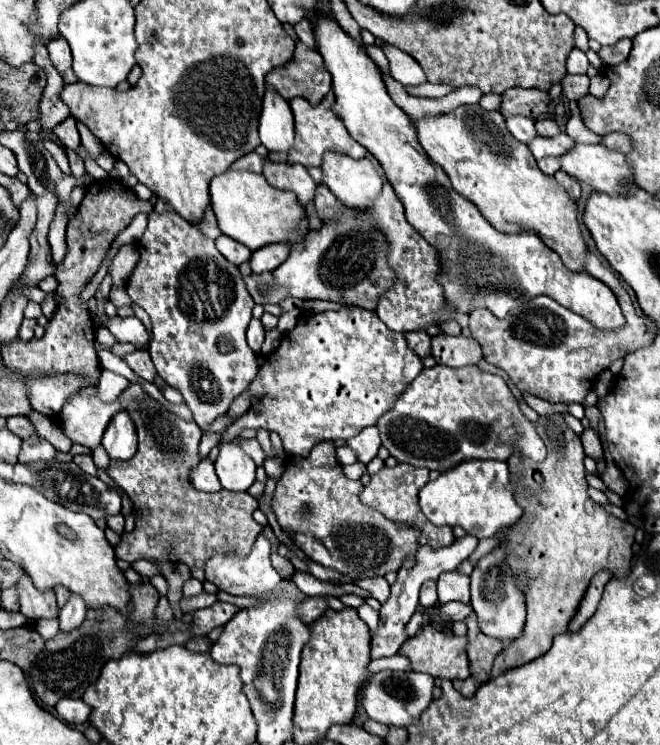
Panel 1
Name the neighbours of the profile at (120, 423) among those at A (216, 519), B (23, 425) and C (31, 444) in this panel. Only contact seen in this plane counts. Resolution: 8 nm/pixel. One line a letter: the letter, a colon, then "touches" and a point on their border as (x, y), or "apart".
A: touches (136, 437)
B: apart
C: apart

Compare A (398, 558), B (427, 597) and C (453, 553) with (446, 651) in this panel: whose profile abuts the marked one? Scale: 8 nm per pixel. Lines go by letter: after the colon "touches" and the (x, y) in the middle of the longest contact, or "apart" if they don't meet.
A: apart
B: apart
C: touches (402, 644)

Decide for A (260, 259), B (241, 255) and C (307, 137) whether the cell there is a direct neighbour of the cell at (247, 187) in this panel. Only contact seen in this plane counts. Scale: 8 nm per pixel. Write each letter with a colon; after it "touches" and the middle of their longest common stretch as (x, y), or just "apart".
A: touches (273, 242)
B: touches (238, 241)
C: apart

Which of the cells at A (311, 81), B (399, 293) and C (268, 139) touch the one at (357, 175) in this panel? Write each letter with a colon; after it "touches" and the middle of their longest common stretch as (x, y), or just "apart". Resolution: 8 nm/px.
A: apart
B: touches (373, 201)
C: apart

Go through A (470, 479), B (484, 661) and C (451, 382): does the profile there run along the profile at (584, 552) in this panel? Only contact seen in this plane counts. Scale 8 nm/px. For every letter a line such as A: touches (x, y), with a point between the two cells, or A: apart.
A: touches (521, 515)
B: touches (494, 661)
C: touches (530, 458)

